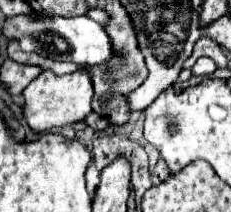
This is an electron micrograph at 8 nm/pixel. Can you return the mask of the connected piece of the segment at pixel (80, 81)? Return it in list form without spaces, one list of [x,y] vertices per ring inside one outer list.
[[[84,70],[74,72],[74,74],[66,74],[66,76],[42,72],[36,80],[32,80],[32,84],[22,92],[22,96],[24,96],[22,114],[34,134],[44,134],[54,128],[72,126],[72,124],[84,120],[92,112],[92,108],[90,108],[92,82],[88,80],[88,74]]]

